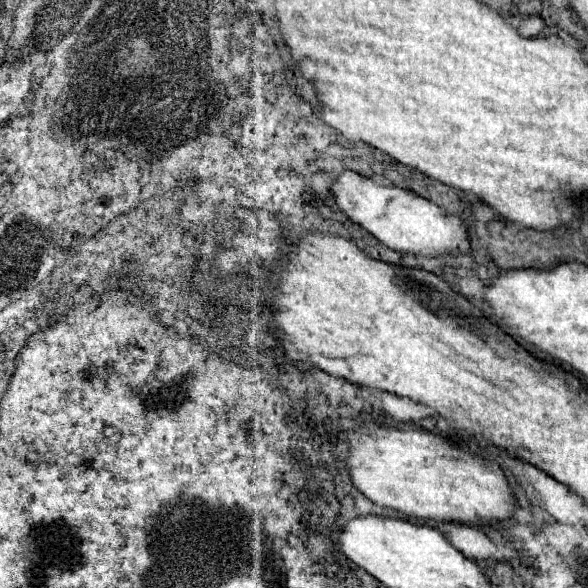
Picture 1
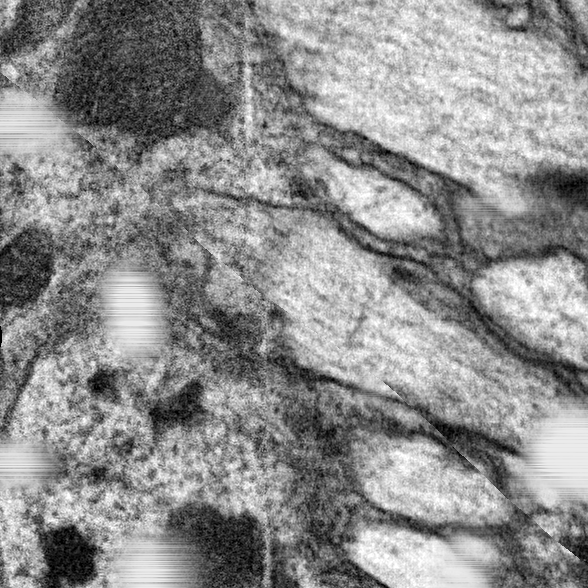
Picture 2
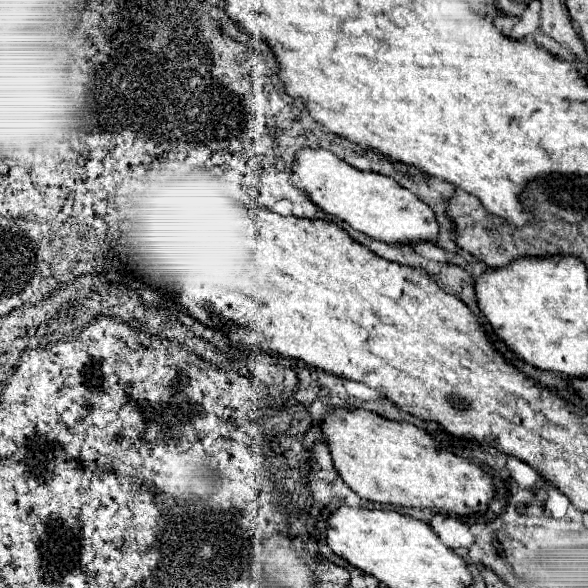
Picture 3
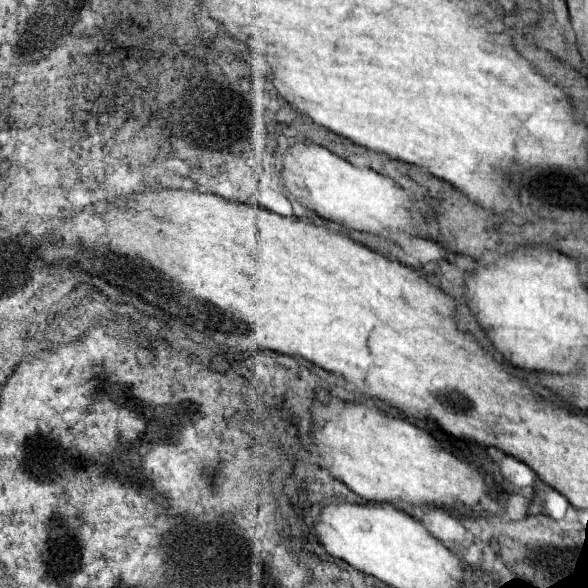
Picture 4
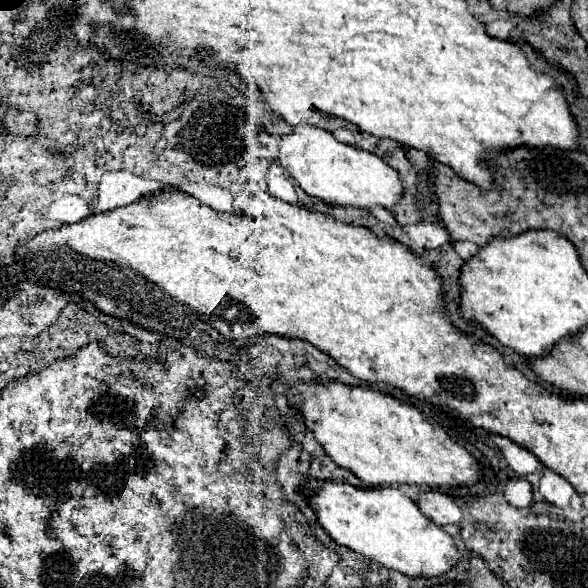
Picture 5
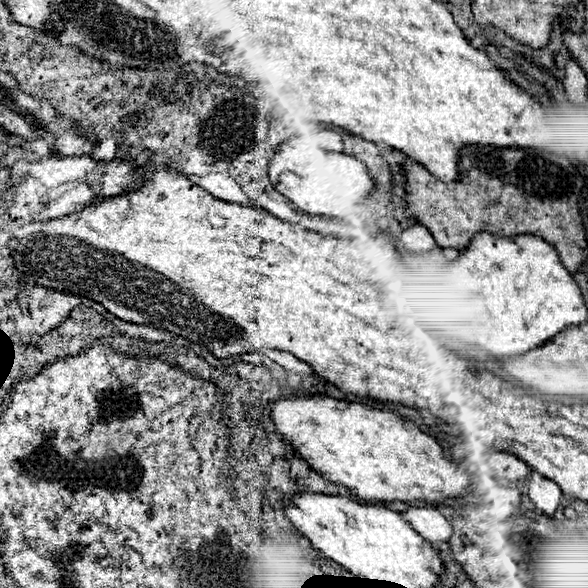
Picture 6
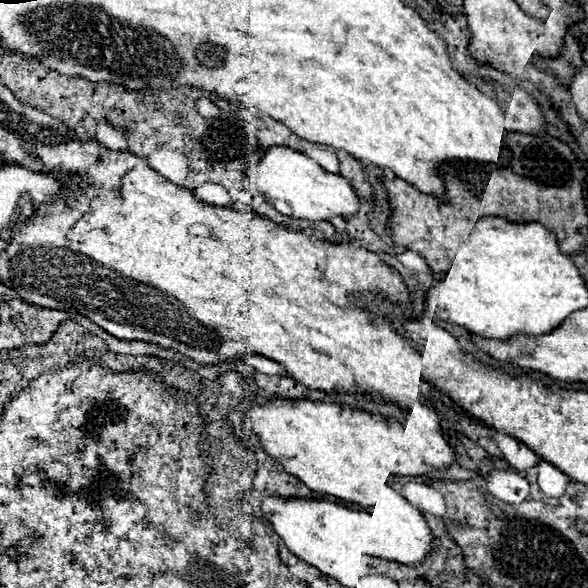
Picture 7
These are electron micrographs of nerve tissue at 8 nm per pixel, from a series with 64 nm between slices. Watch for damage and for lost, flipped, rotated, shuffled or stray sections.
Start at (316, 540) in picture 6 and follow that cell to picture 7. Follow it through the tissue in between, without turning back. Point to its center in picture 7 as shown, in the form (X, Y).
(351, 546)

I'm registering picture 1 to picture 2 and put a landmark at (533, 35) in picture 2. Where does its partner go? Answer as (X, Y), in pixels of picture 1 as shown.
(544, 44)

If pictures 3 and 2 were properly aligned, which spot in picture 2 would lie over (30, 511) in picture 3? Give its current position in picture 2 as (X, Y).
(41, 520)

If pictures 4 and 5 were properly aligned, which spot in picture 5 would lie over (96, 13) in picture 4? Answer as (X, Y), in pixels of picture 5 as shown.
(90, 26)

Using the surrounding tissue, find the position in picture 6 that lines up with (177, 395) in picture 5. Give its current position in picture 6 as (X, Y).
(174, 415)

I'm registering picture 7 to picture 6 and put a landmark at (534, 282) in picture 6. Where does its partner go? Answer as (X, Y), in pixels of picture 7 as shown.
(543, 272)

